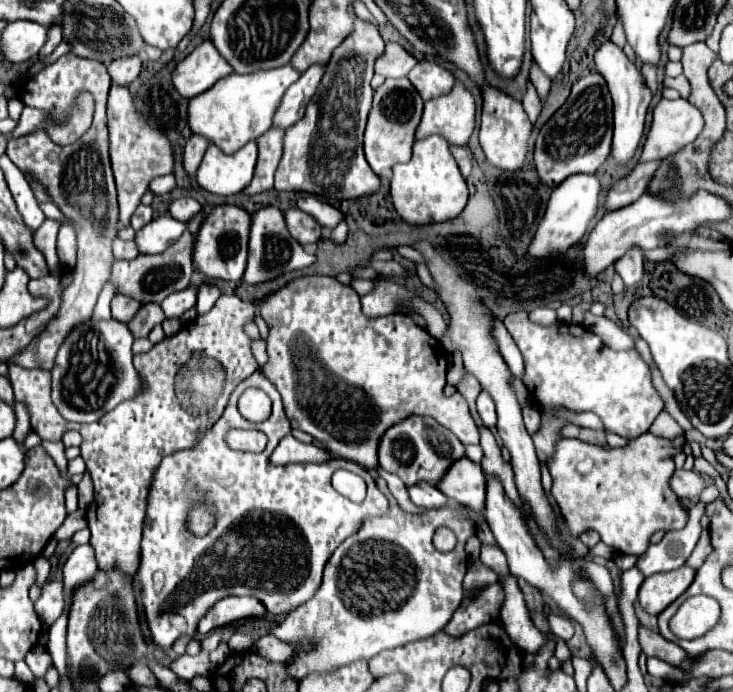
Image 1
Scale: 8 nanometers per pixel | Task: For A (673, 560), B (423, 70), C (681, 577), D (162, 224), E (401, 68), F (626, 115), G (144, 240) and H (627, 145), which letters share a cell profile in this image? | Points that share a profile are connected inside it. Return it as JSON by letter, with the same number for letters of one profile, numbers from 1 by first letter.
{"A":1,"B":2,"C":3,"D":4,"E":5,"F":6,"G":4,"H":6}

